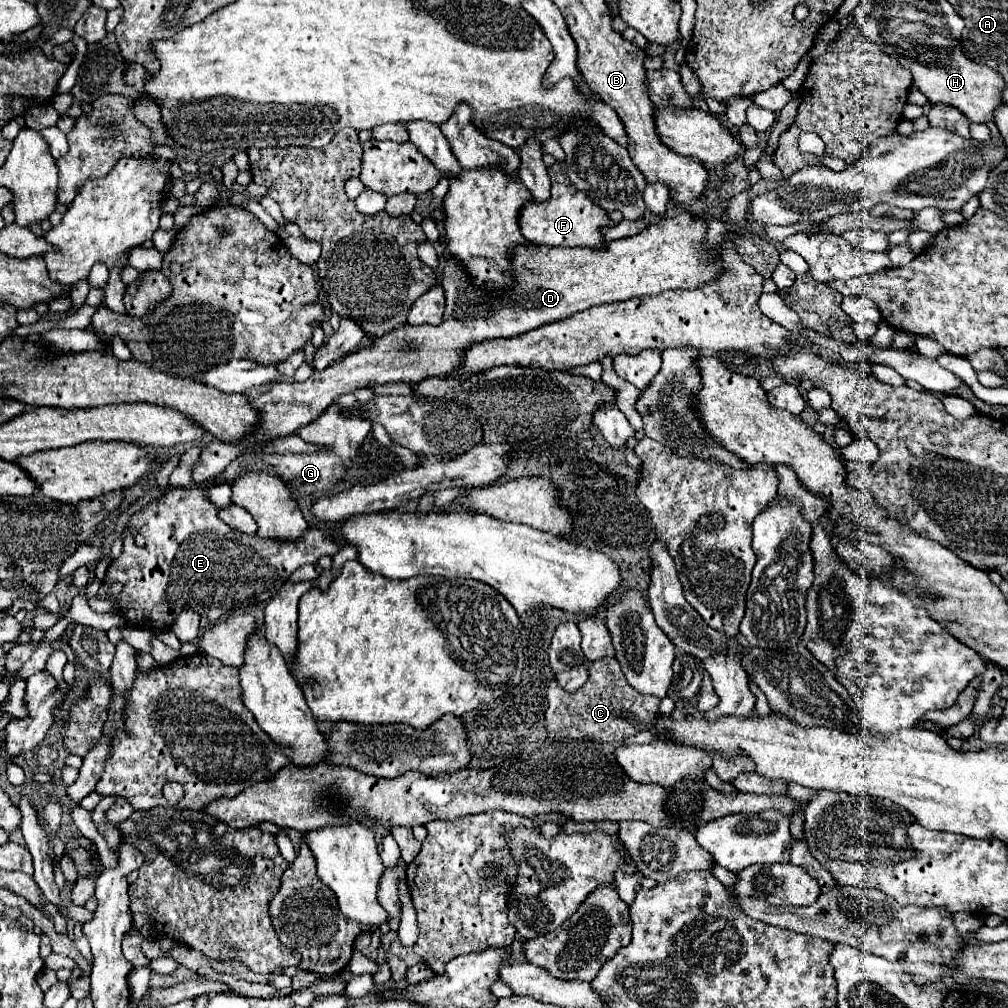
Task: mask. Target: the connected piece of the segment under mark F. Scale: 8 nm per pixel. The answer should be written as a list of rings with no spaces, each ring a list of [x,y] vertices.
[[[555,183],[551,187],[551,199],[545,203],[529,201],[521,211],[521,233],[527,241],[535,245],[549,245],[549,247],[589,247],[589,249],[605,249],[605,239],[601,229],[615,225],[607,211],[595,205],[583,191],[571,185]]]

